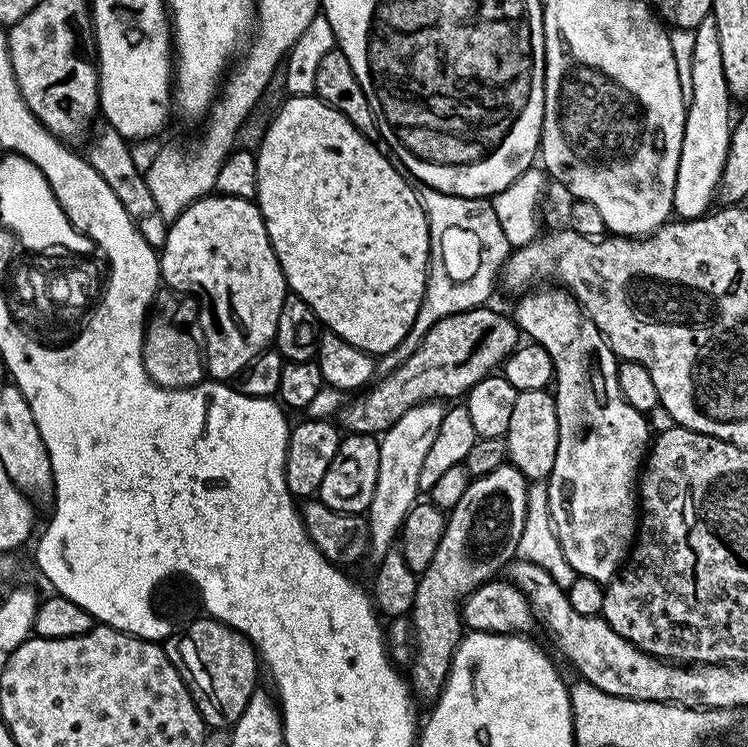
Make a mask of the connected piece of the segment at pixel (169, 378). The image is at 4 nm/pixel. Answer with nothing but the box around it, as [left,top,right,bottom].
[142,287,206,388]

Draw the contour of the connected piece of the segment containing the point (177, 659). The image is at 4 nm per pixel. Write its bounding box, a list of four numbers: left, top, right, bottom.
[162,619,258,730]

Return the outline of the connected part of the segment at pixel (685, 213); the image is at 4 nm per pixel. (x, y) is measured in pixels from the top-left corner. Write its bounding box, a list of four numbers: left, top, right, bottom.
[672,15,732,220]

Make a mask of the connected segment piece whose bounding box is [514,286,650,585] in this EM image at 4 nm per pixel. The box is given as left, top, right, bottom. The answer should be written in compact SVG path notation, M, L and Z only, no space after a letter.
M540 286L535 290L525 291L517 299L521 300L516 304L514 319L517 328L531 343L541 344L546 350L546 354L550 354L554 369L554 395L556 397L556 417L558 418L558 450L554 454L554 470L548 475L546 481L548 497L550 498L552 525L556 528L558 542L566 554L566 562L570 562L570 566L575 570L576 575L594 578L599 584L607 585L608 581L620 571L626 557L631 553L638 531L638 477L646 459L646 449L650 444L650 429L645 413L634 410L634 406L630 406L630 402L626 402L626 398L618 386L618 374L616 373L618 357L612 351L608 341L604 339L603 334L598 330L598 326L594 326L594 322L584 313L584 309L581 308L580 303L576 301L571 292L560 286L555 286L556 288L544 287L548 286Z

